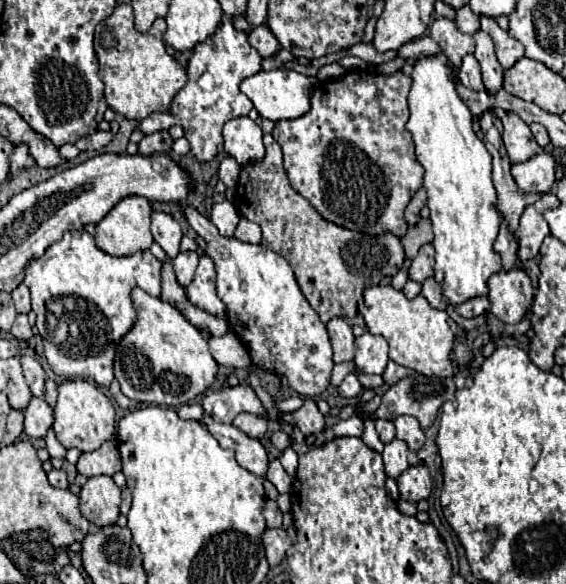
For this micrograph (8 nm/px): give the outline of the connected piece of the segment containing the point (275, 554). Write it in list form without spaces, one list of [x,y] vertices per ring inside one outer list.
[[[267,528],[263,532],[263,546],[265,546],[269,566],[277,566],[285,558],[289,544],[291,544],[291,538],[283,528],[275,528],[275,530]]]

